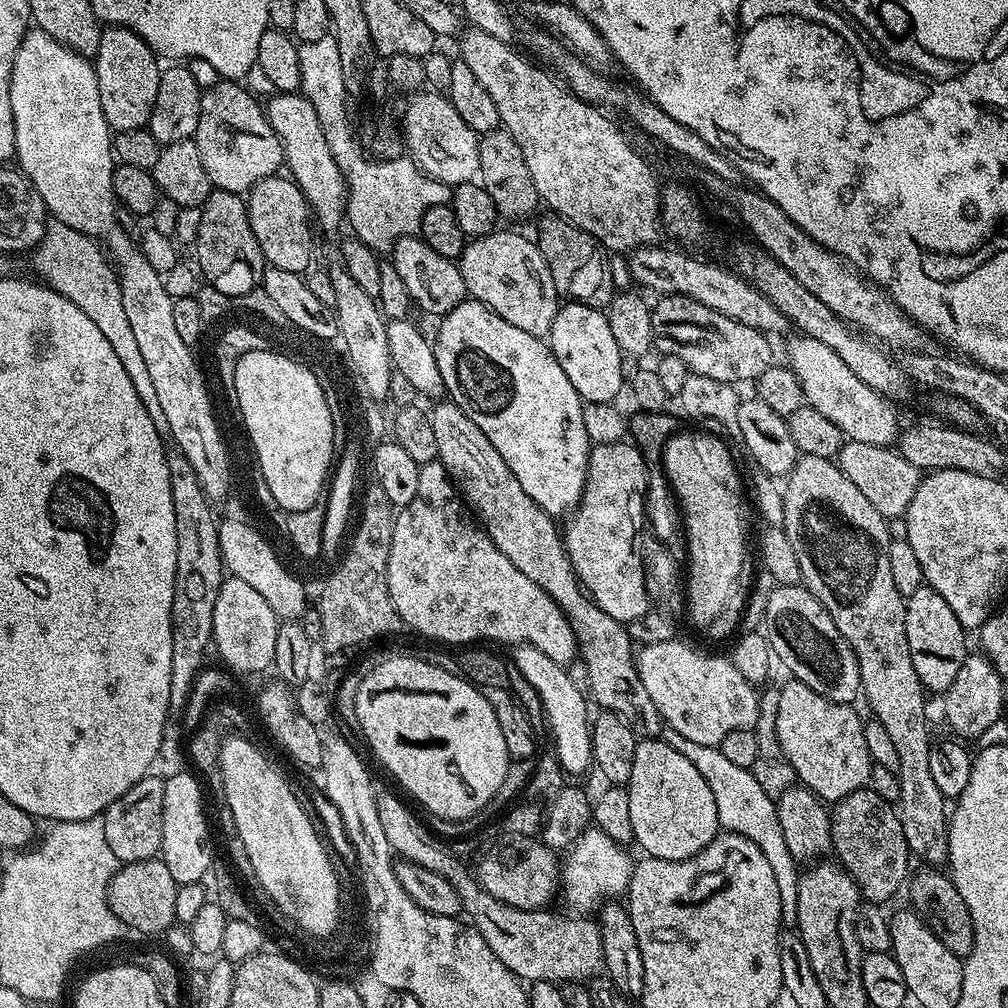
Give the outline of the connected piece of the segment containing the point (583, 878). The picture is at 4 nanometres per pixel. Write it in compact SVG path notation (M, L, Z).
M589 826L575 844L567 849L565 856L568 857L563 857L562 860L562 900L564 896L565 902L573 908L573 913L595 913L605 902L623 897L627 893L634 863L627 851L627 847L608 837L597 826Z

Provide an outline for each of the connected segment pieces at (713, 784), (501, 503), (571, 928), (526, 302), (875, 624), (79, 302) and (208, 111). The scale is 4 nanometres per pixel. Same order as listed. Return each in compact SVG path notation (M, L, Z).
M670 727L663 729L662 739L674 746L674 750L682 754L682 758L690 758L694 770L698 770L698 774L706 778L706 786L710 786L710 794L714 794L714 806L718 806L718 822L721 829L726 832L737 832L742 838L750 838L750 842L754 842L754 846L758 846L758 850L766 854L766 862L770 862L774 878L778 878L783 923L788 926L795 925L800 872L798 861L792 857L790 849L786 846L786 838L782 838L782 826L778 826L776 800L762 790L751 768L734 766L734 762L729 762L726 754L722 754L719 746L702 746L702 742L693 742L691 738L685 738L683 734L678 734L678 730Z
M451 399L433 403L428 417L438 441L439 462L475 519L494 546L498 546L498 550L502 550L502 554L506 554L506 558L510 558L510 562L514 562L530 582L538 582L538 586L554 598L570 622L576 635L579 659L584 659L584 672L588 675L586 688L591 699L596 699L603 711L618 713L637 733L648 738L659 737L662 721L658 706L654 706L650 694L646 694L646 686L642 686L642 678L638 678L634 642L628 636L627 627L610 618L610 614L601 610L584 591L564 548L561 529L556 529L557 521L548 516L546 510L526 494L526 490L522 490L510 466L502 462L502 454L494 450L490 438L486 438L486 434L482 434L482 430L478 430L478 426L474 426L471 418Z
M381 795L378 814L382 818L382 830L386 830L389 849L397 857L400 855L401 861L442 874L458 894L463 915L472 927L479 930L482 938L486 938L486 946L490 946L497 958L521 981L588 982L603 969L602 934L595 919L555 916L552 910L522 910L510 906L486 891L475 875L469 869L467 872L463 862L447 848L449 845L398 797Z
M503 230L477 236L465 243L458 263L471 299L487 304L490 311L506 318L510 326L518 326L518 330L526 330L526 334L547 337L562 306L562 297L556 292L550 266L546 266L546 258L542 258L535 239L528 237L527 240L516 232Z
M801 455L783 481L782 491L782 527L786 538L790 538L790 546L794 546L794 555L798 557L803 587L812 592L818 602L822 602L830 618L834 618L838 634L842 634L850 650L854 650L863 699L868 699L868 708L873 712L871 715L884 726L898 753L899 766L896 773L899 778L899 798L896 802L908 849L927 865L943 865L948 857L948 806L945 806L946 797L941 794L930 773L932 737L926 724L926 689L914 670L914 662L910 658L910 642L906 642L906 597L898 590L898 586L894 586L894 578L890 575L890 546L894 536L888 533L889 521L854 486L854 482L843 473L835 459Z
M49 221L44 230L44 236L33 251L34 266L39 276L48 286L64 297L70 299L80 310L85 311L93 319L98 330L105 335L106 340L114 349L114 354L121 359L142 406L146 407L146 414L159 436L166 441L171 439L170 426L167 425L166 414L159 404L159 397L152 385L150 373L147 371L146 362L139 352L138 342L131 331L130 322L127 321L126 310L122 305L122 292L119 273L107 258L101 245L91 236L84 235L65 223Z
M222 78L214 86L203 89L194 139L213 189L247 194L267 176L277 175L285 163L278 134L270 126L262 104L255 99L259 100L243 83L235 80Z

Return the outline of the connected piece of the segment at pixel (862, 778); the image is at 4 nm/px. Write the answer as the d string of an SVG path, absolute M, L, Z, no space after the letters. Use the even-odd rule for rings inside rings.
M793 678L779 695L778 740L797 781L825 802L846 798L865 787L874 763L866 746L865 721L852 704L839 704L810 690L806 682Z

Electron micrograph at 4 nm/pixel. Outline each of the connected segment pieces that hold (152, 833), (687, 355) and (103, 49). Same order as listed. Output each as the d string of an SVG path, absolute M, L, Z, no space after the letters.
M156 774L143 776L122 798L102 813L106 826L106 843L121 865L154 860L160 855L162 846L162 797L165 796L164 780Z
M660 296L657 301L652 309L656 335L655 351L676 357L688 367L689 373L702 374L706 378L718 378L718 382L739 385L740 380L759 381L760 375L773 367L772 344L768 341L771 339L765 333L750 326L742 326L742 322L734 322L734 318L726 318L726 314L718 314L718 310L710 310L710 306L702 306L702 302L694 302L694 298L689 296Z
M108 26L101 31L94 63L98 78L98 98L102 98L102 114L108 127L113 133L145 127L154 110L158 78L162 71L161 61L152 47L129 28Z

